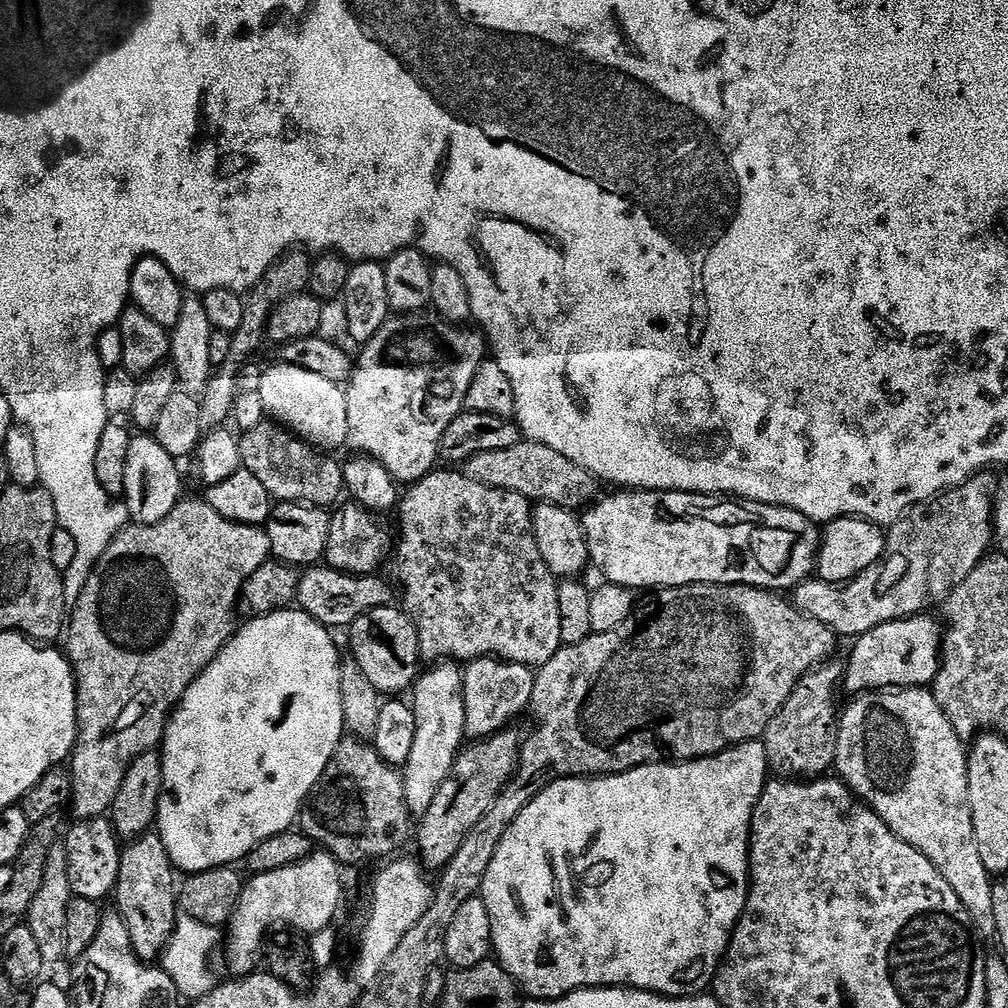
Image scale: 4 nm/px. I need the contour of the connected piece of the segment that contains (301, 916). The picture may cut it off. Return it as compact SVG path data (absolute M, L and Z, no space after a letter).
M323 850L313 851L312 855L294 866L285 866L282 870L270 870L270 874L255 874L243 885L241 896L226 924L228 945L224 956L228 959L228 968L233 977L248 976L261 967L266 937L279 926L284 930L295 930L300 934L315 934L323 928L333 927L332 919L340 908L340 899L344 896L344 880L340 877L342 865L336 857Z

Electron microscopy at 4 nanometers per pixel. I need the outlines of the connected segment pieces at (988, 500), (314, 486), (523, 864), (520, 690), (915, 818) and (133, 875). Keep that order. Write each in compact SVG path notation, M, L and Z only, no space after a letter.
M977 474L972 479L942 492L924 504L909 508L895 524L887 529L884 553L870 570L858 574L846 584L828 584L819 578L809 578L797 584L791 593L791 603L802 614L822 622L832 629L837 637L855 638L882 626L891 620L927 613L928 608L943 605L948 595L989 555L988 546L994 541L994 497L996 484L988 474Z
M265 422L254 426L254 430L243 433L239 437L240 463L258 478L265 486L271 499L276 502L287 502L289 504L307 504L317 508L327 509L328 504L335 505L341 499L344 492L344 469L341 461L331 460L331 455L317 450L311 444L300 439L299 436L288 431L287 428L275 423Z
M747 740L745 744L736 744L717 756L704 756L701 760L643 764L613 776L571 776L569 780L556 780L548 788L543 788L520 811L518 818L514 818L512 825L504 829L498 850L479 890L486 910L490 910L495 959L534 1000L556 1000L581 988L617 986L673 998L703 993L716 979L716 971L720 969L728 944L732 941L732 931L736 929L748 901L748 850L752 839L752 815L769 779L768 755L763 743L760 740Z
M481 656L478 660L467 661L464 674L464 731L473 741L503 732L520 711L527 709L532 702L536 672L525 664L515 664L509 660L498 660L495 656Z
M898 688L895 690L873 690L857 695L848 704L848 709L841 711L838 716L838 746L836 747L836 763L834 765L839 779L843 780L853 793L873 812L879 814L882 822L886 822L886 826L898 838L902 838L910 846L914 846L926 858L930 858L930 862L942 874L942 878L946 878L946 882L950 882L950 886L954 890L954 894L958 894L958 898L962 902L967 919L970 921L970 928L977 937L982 939L993 939L996 936L996 923L994 922L994 896L992 894L993 877L986 870L986 866L982 866L982 858L978 854L978 842L974 842L974 822L970 818L970 806L968 805L968 753L966 751L965 741L954 730L954 726L950 726L950 722L946 718L946 714L942 714L942 706L938 706L938 702L931 694L928 688Z
M149 830L129 844L132 845L129 848L127 845L120 853L114 893L115 911L124 919L136 957L152 962L155 956L157 959L163 953L178 919L178 880L172 877L172 860L166 854L166 846L162 846L162 838L155 831Z

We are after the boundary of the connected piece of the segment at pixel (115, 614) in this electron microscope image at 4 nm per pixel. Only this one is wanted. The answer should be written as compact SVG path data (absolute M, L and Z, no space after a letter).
M200 498L181 499L176 508L170 510L170 514L157 524L125 526L110 542L100 561L92 567L90 578L78 602L71 609L70 619L66 624L66 640L68 636L66 655L72 663L72 673L76 675L76 746L70 757L72 773L70 812L73 812L76 820L92 820L96 816L104 816L111 809L118 794L118 786L122 786L122 778L126 778L126 770L132 765L134 758L155 749L163 741L164 729L168 727L168 717L172 715L176 705L186 694L186 690L195 682L197 676L204 673L206 666L210 666L212 659L232 639L234 625L237 623L235 620L238 620L240 592L244 589L246 578L250 578L250 574L254 574L254 570L258 570L258 566L262 566L271 556L270 538L263 527L228 521Z

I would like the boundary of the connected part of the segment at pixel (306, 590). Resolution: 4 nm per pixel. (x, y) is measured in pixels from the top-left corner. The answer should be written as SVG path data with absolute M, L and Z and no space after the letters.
M312 566L305 572L308 573L303 573L300 576L300 585L296 591L299 611L305 612L307 616L314 618L329 630L337 630L336 628L347 629L362 614L366 614L375 608L387 608L393 603L392 588L383 580L383 575L351 576L327 566Z

